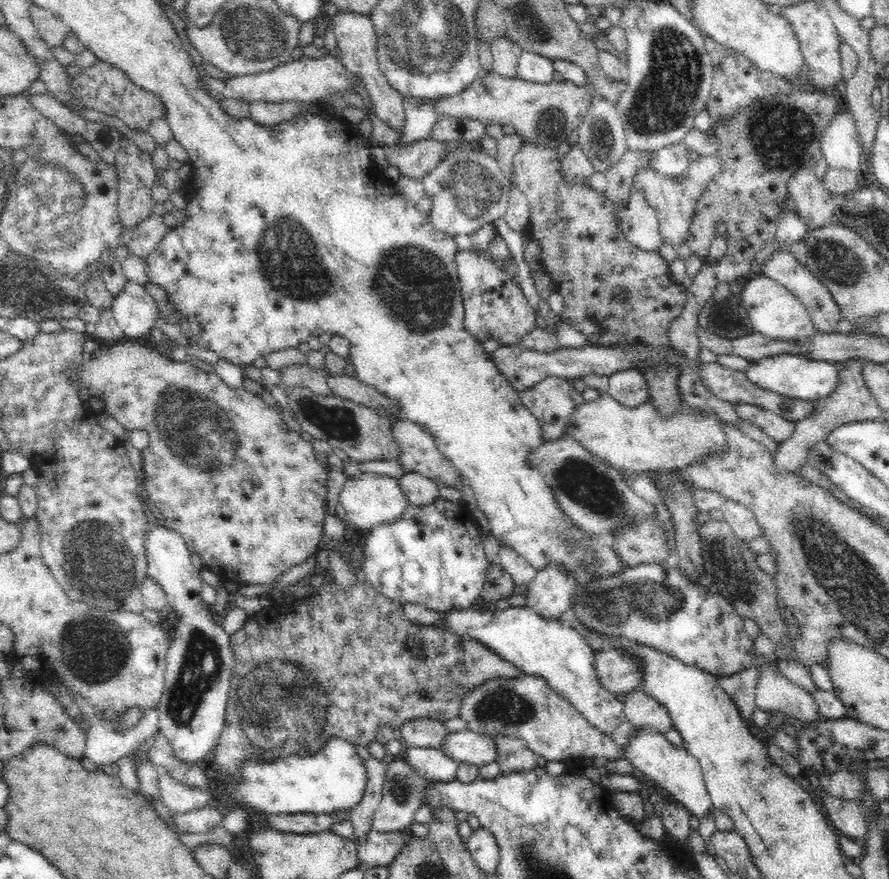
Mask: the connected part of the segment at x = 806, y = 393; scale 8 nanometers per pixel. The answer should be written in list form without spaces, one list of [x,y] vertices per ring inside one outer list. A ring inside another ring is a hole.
[[[784,353],[750,362],[746,377],[752,383],[775,393],[804,401],[820,401],[831,396],[840,385],[839,366],[822,359],[809,359],[804,355]]]

